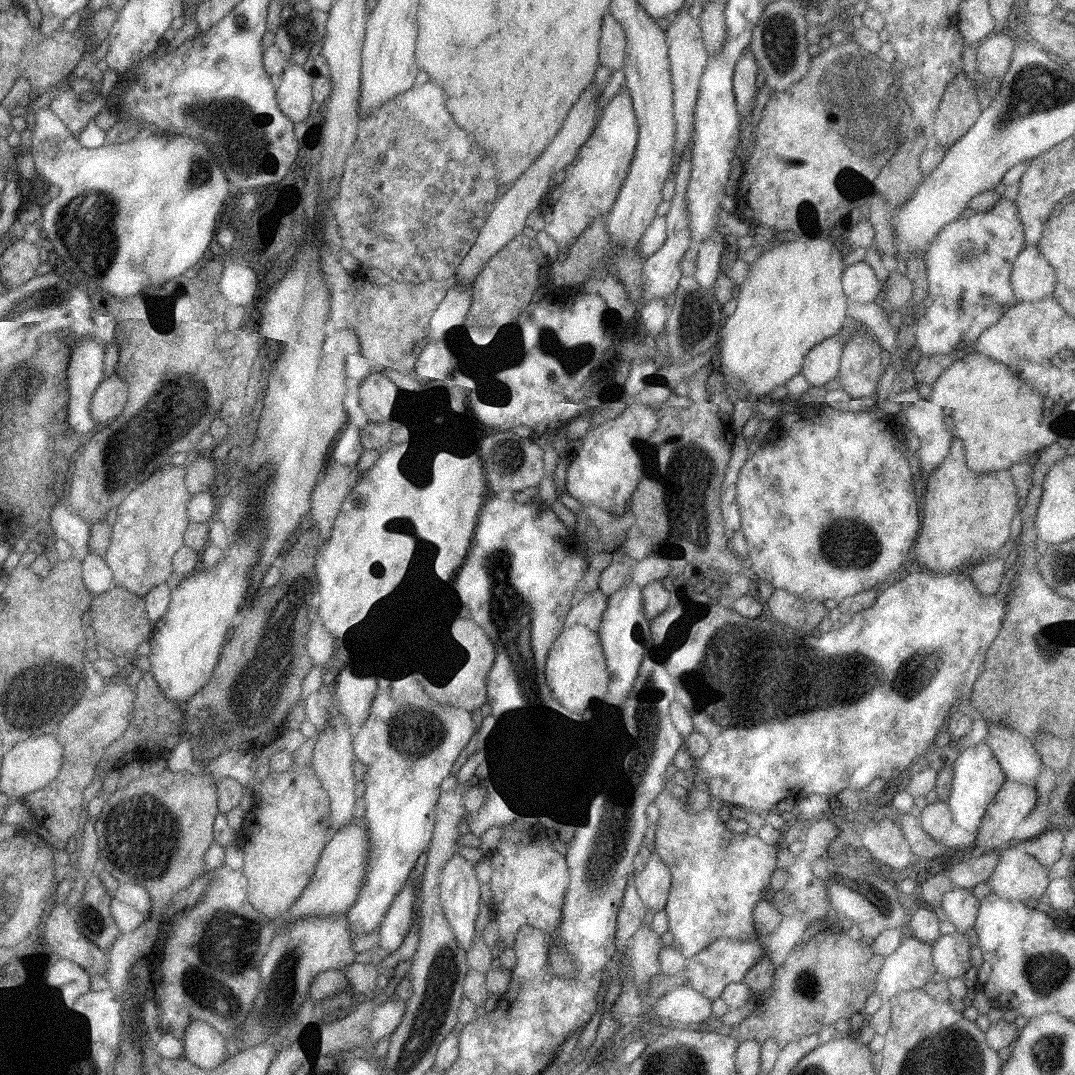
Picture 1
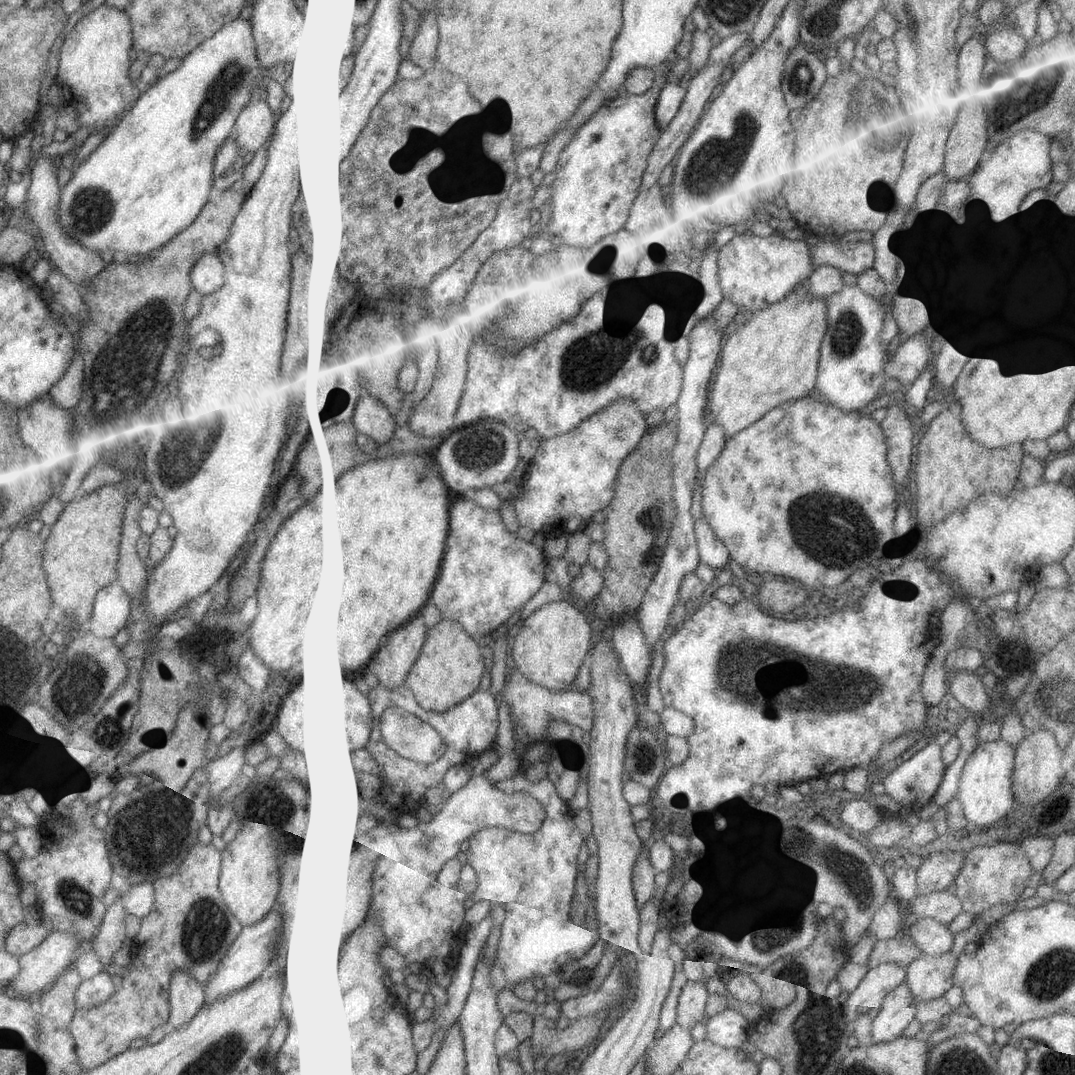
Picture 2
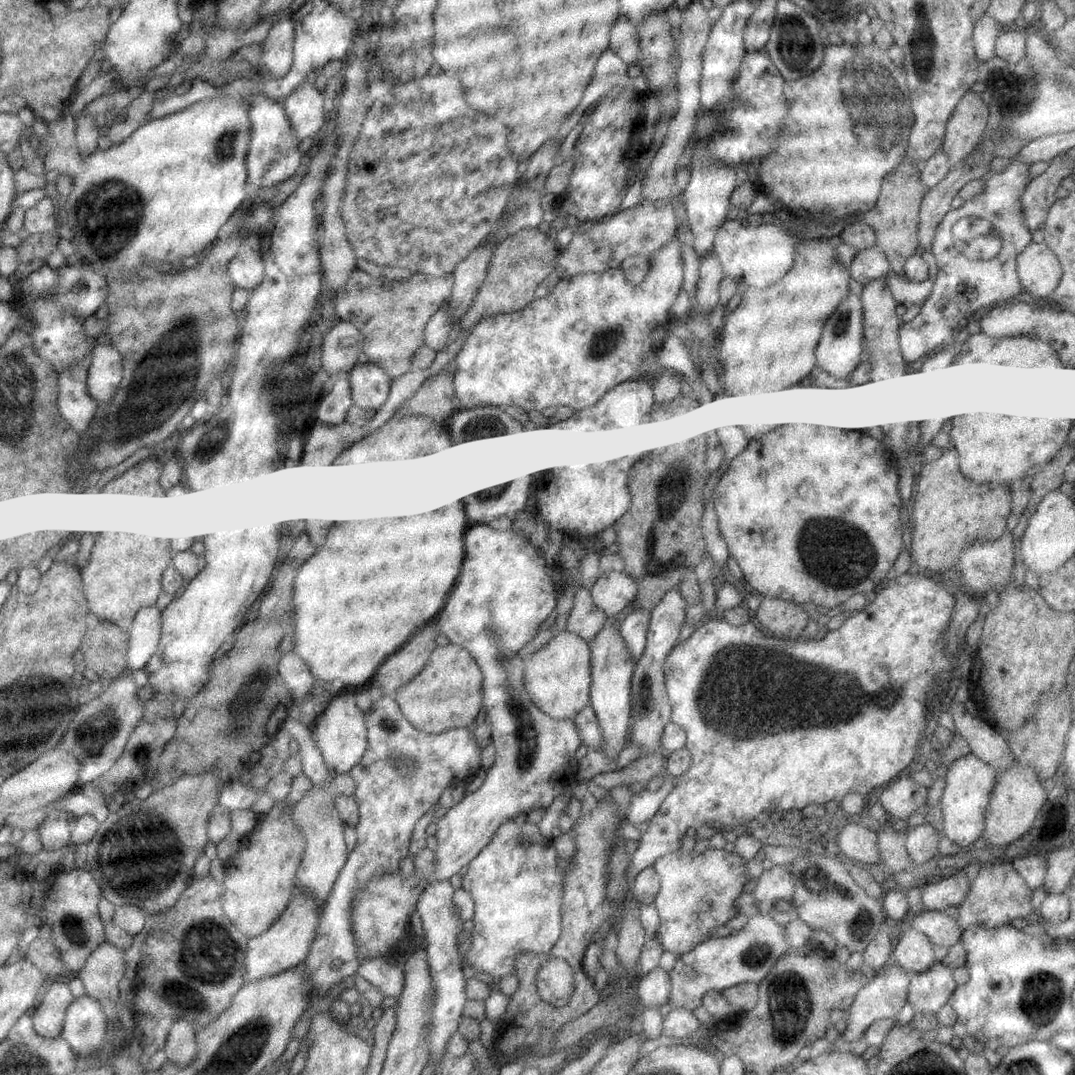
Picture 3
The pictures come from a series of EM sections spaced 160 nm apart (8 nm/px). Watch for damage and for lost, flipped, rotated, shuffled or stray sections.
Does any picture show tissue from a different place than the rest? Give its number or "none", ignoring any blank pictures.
none

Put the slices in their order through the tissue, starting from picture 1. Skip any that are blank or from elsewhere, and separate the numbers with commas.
1, 3, 2

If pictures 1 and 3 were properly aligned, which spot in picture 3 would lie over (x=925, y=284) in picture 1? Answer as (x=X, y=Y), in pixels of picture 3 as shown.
(x=935, y=268)

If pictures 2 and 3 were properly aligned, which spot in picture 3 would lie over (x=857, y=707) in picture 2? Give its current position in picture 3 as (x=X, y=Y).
(x=846, y=724)

